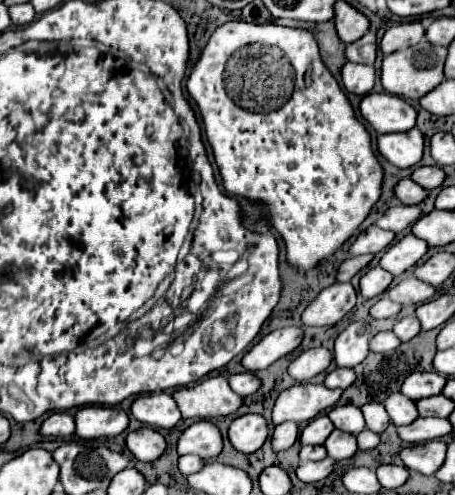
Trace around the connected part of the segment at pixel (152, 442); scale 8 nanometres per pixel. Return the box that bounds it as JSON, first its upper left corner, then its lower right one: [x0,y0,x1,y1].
[126,426,166,462]

